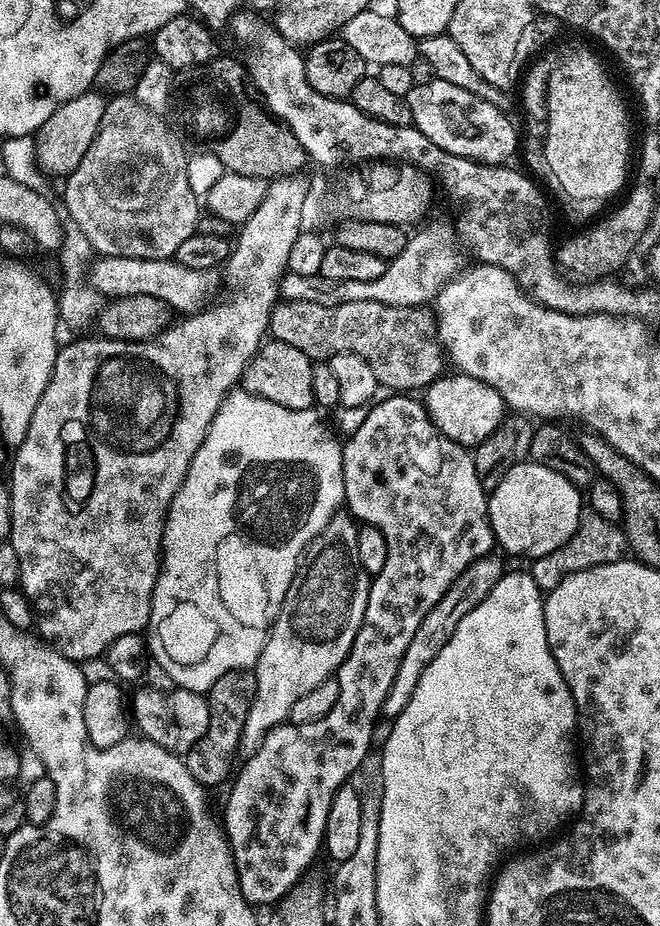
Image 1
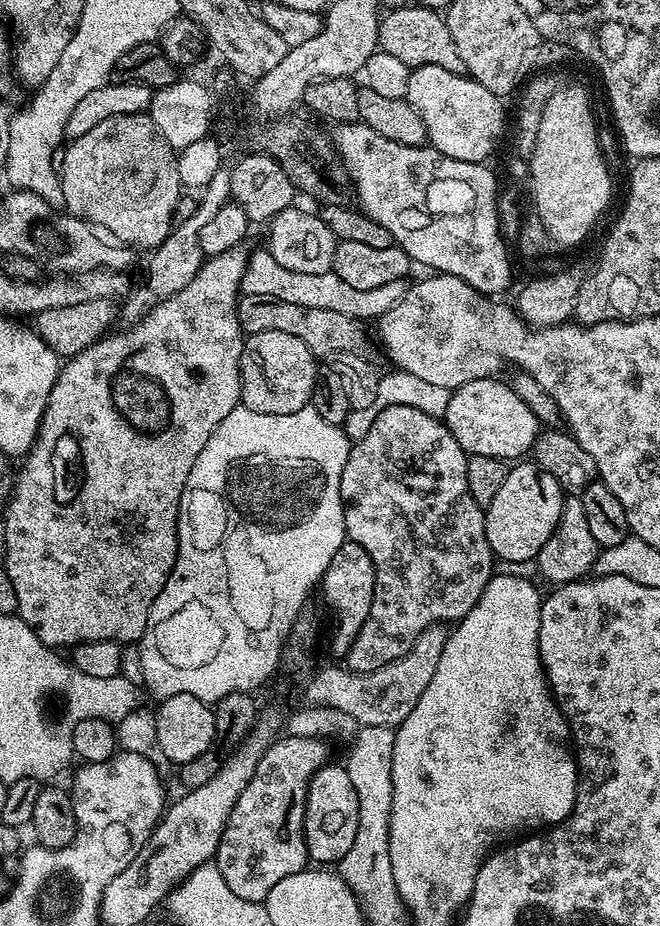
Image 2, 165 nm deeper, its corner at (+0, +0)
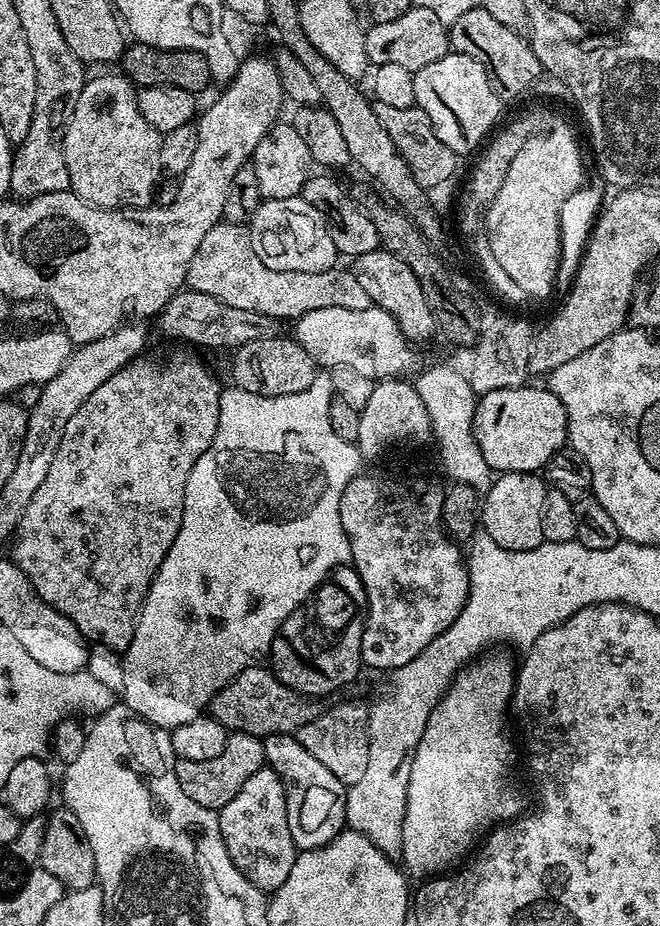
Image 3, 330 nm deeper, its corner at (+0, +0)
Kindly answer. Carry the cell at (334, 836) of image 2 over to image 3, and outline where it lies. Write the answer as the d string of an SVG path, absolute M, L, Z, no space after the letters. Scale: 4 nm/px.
M274 734L263 737L264 759L267 767L273 768L284 787L286 794L286 822L290 822L290 838L294 838L297 849L321 848L329 844L338 833L346 828L346 786L298 742L292 734Z

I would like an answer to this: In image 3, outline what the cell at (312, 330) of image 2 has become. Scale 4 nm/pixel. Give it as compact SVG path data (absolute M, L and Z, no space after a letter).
M181 290L166 302L166 306L158 314L160 332L176 340L185 340L188 344L197 344L200 348L228 348L235 350L246 342L254 342L260 336L269 335L273 331L274 321L271 316L254 314L254 310L238 310L235 306L226 306L226 302L218 302L218 298L210 298L208 294Z

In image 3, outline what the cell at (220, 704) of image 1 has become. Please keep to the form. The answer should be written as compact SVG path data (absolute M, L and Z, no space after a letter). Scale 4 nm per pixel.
M229 732L226 738L226 747L218 758L210 758L210 762L190 762L189 760L176 761L176 773L178 774L178 786L186 793L186 798L198 802L198 806L206 806L213 810L219 810L242 790L246 778L250 774L258 774L258 770L265 767L264 741L261 737L245 732Z

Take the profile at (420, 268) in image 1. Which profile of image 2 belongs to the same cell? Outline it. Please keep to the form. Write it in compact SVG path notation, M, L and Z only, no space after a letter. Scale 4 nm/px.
M266 250L253 251L248 258L248 269L242 285L243 295L258 294L266 298L278 298L282 302L295 302L298 306L315 306L317 310L335 310L337 314L350 314L350 318L361 322L379 321L402 298L406 298L410 284L407 279L398 282L386 282L386 286L378 286L375 290L354 290L344 279L338 278L336 272L326 274L298 274L298 270L286 270L286 266L278 266L274 258Z

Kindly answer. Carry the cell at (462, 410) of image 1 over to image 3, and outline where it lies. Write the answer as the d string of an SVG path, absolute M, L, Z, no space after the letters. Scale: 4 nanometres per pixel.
M547 387L507 388L483 393L477 399L474 410L474 438L478 438L478 450L492 467L493 473L539 473L548 459L565 447L568 439L568 419L562 402Z

